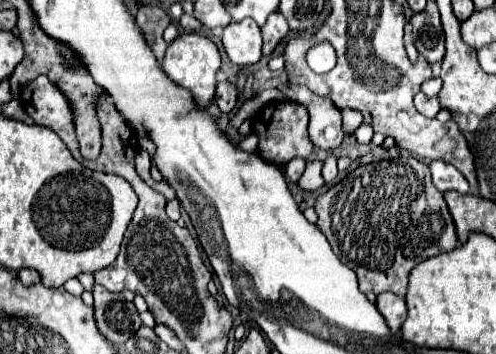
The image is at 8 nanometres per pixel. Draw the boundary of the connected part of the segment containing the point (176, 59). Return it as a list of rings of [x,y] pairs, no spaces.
[[[187,33],[187,35],[179,35],[165,53],[165,59],[161,61],[161,69],[165,71],[165,75],[177,83],[179,87],[185,87],[187,91],[191,91],[193,95],[193,103],[201,109],[205,109],[207,105],[213,103],[215,97],[215,73],[219,71],[221,65],[221,57],[217,51],[217,45],[197,33]]]

